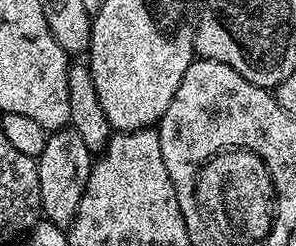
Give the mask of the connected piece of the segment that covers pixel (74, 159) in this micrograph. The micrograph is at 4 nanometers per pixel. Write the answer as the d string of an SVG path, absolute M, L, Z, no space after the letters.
M72 128L53 131L44 144L44 152L36 160L40 176L40 204L42 218L47 222L68 228L74 223L84 188L92 165L92 155L88 144Z

